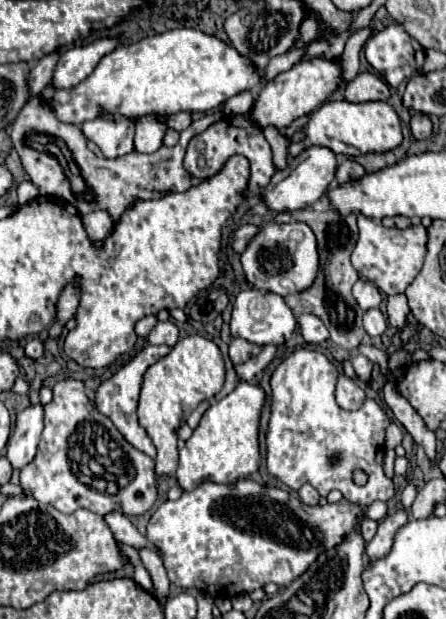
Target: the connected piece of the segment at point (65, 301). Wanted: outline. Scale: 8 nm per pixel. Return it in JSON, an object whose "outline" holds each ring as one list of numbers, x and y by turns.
{"outline":[[75,278,71,284,67,284,67,288,63,288,61,296,59,296,59,302,57,302,57,318,53,322,53,326,49,328,49,336,51,338,57,338,67,320,71,320,75,316,79,308,79,278]]}

